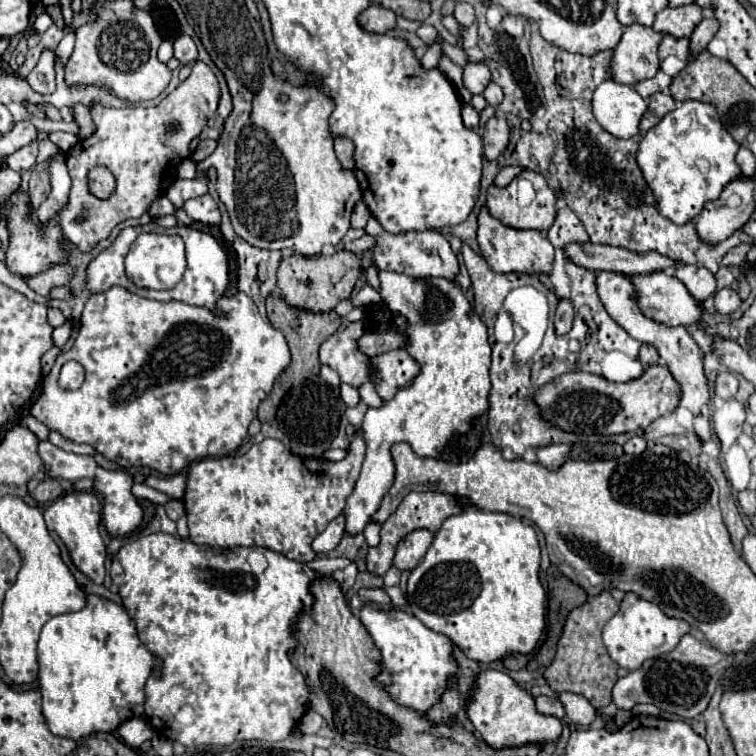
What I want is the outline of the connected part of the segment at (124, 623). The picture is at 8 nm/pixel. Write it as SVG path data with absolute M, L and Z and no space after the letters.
M96 594L86 596L86 606L82 610L50 618L44 624L40 640L38 640L38 686L40 686L40 692L42 692L42 714L44 714L44 720L48 724L48 730L52 734L56 734L56 736L80 740L80 738L90 736L94 732L114 732L128 718L144 716L144 688L146 688L148 678L154 672L158 672L158 670L162 670L162 662L156 660L156 656L152 656L152 652L148 652L148 648L144 648L144 642L136 636L136 624L132 624L132 618L126 612L126 608L120 606L120 604L116 604L116 602L112 602L112 600L108 600L108 598L96 596Z

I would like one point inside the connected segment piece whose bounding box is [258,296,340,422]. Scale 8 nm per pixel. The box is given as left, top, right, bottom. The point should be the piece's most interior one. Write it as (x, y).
(305, 331)

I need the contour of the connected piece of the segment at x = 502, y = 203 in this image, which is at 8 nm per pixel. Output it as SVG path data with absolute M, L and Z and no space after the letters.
M524 170L518 178L526 178L534 184L536 190L536 198L532 204L528 206L518 206L516 202L516 184L518 180L514 180L512 184L498 188L498 186L490 186L488 188L488 208L490 214L494 218L498 218L502 224L512 226L512 228L522 228L522 230L548 230L552 226L552 220L556 220L556 194L552 192L552 188L548 188L544 176L532 172L532 170Z

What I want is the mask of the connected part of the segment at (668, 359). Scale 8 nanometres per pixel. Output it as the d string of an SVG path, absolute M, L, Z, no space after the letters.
M596 272L596 288L598 288L598 296L600 296L606 312L612 316L612 320L616 320L638 342L650 344L658 350L660 362L668 366L668 370L672 372L672 376L676 378L676 382L682 388L680 406L688 408L694 416L700 416L704 406L710 402L710 390L708 390L708 380L706 380L704 370L702 370L700 348L692 340L692 336L686 332L686 328L684 326L666 326L666 324L660 324L660 322L644 316L640 312L640 306L636 300L636 286L624 274Z

